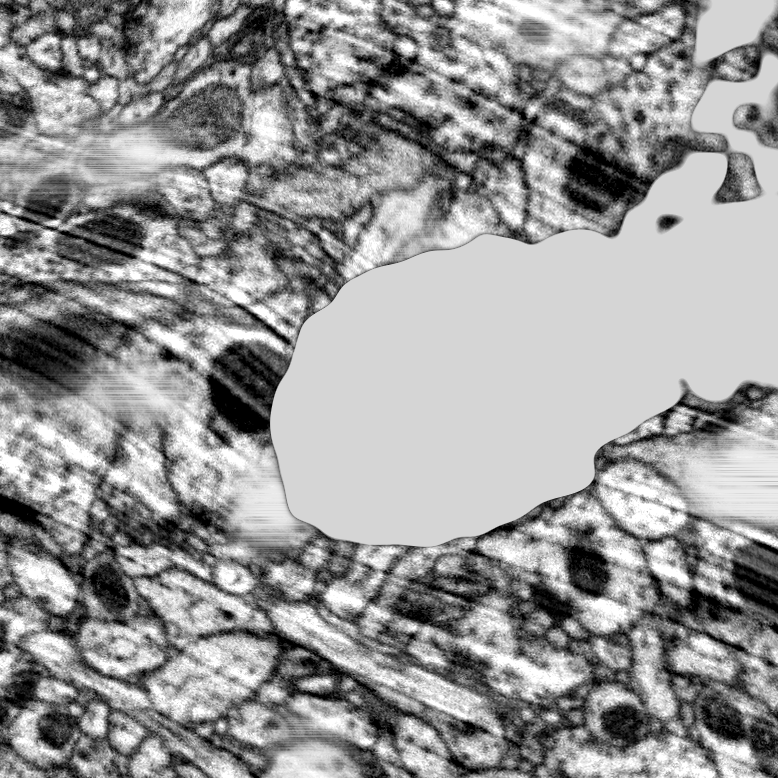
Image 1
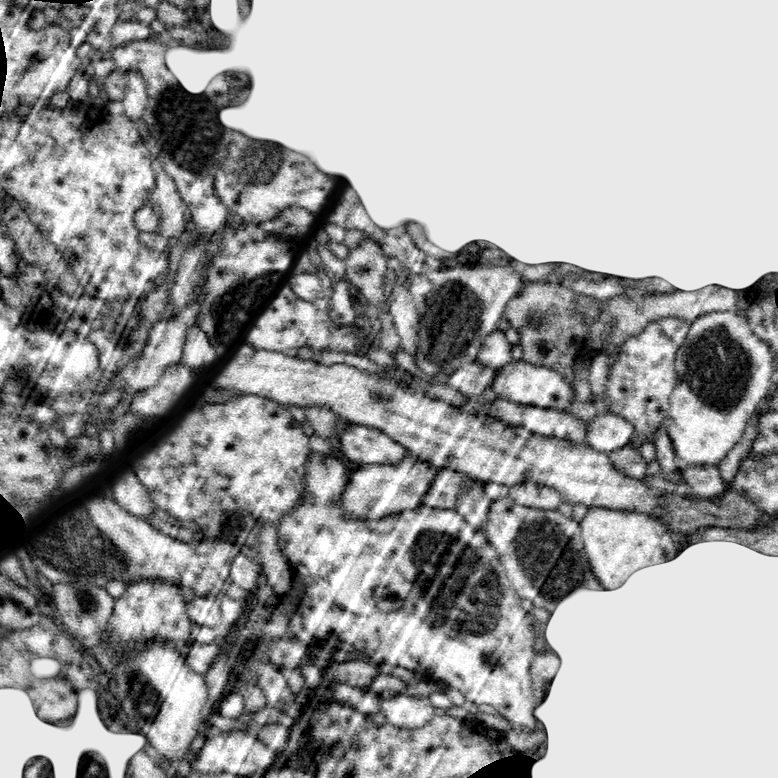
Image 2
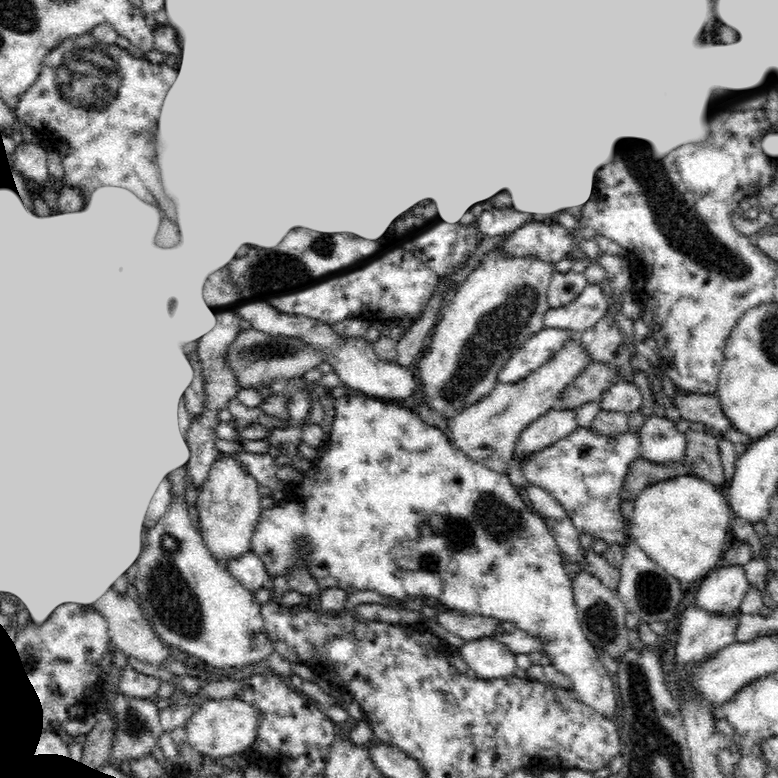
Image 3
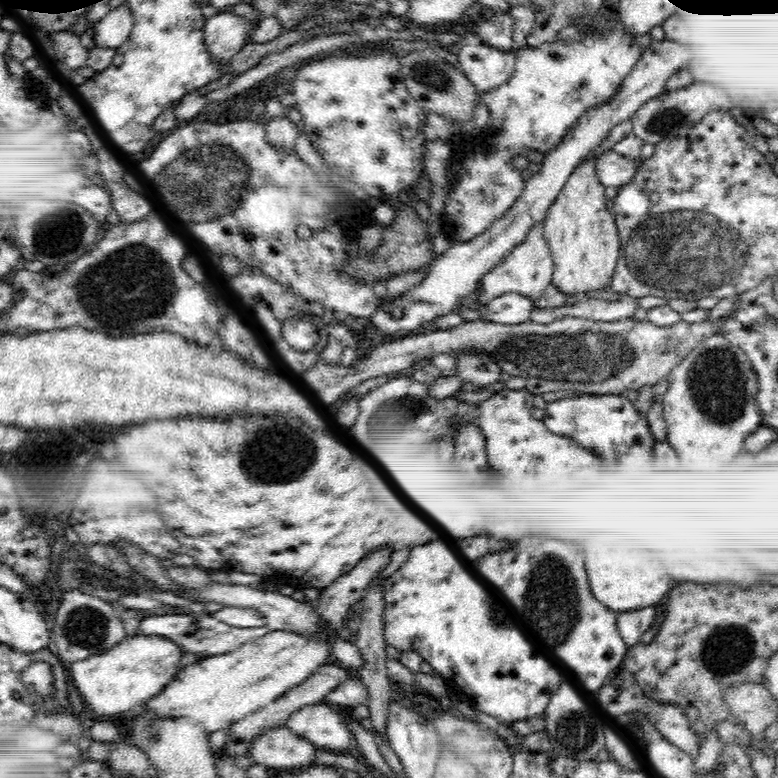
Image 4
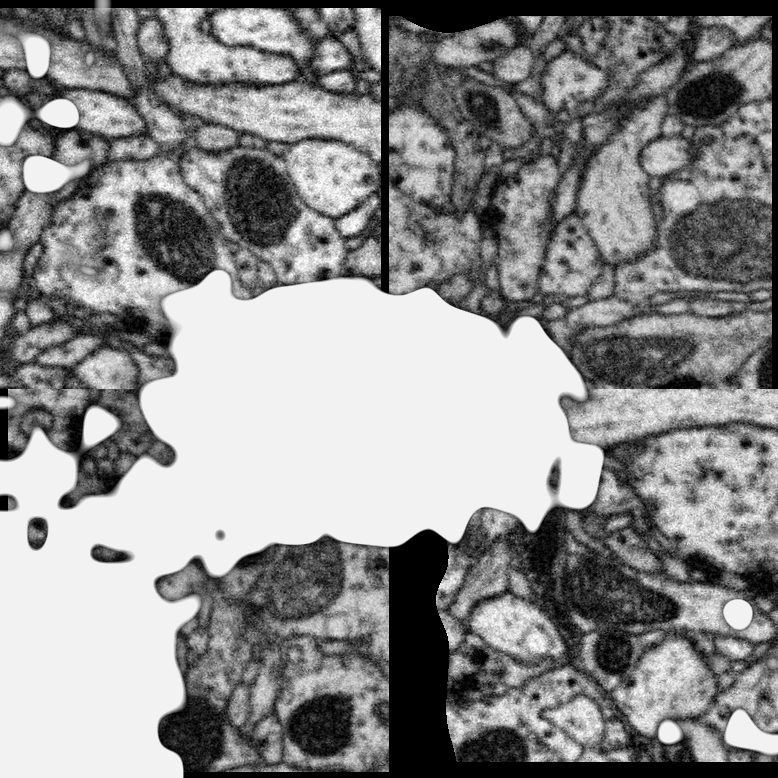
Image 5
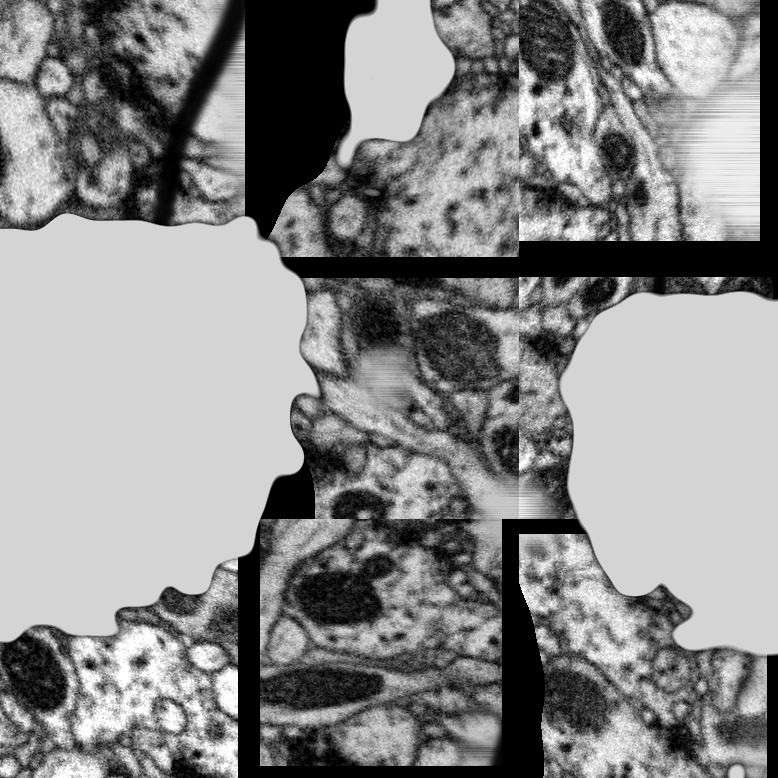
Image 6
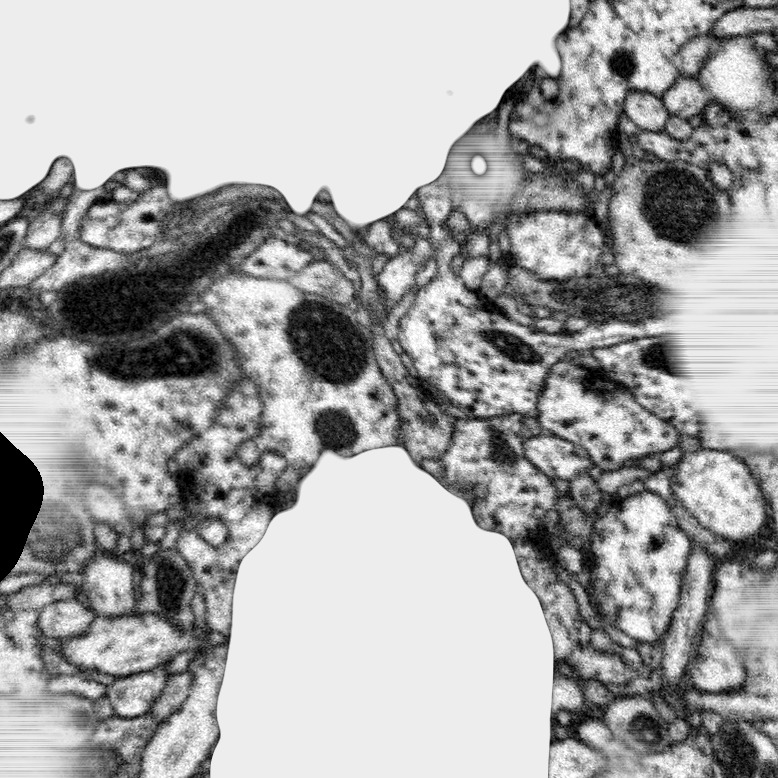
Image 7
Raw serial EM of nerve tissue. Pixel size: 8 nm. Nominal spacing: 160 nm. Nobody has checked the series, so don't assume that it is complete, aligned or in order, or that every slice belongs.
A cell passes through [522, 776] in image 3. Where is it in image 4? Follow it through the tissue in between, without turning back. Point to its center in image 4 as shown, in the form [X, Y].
[454, 775]

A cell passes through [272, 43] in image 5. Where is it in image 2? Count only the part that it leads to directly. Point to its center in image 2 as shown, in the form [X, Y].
[523, 384]

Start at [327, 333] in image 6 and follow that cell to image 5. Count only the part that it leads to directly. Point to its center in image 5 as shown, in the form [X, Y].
[515, 627]

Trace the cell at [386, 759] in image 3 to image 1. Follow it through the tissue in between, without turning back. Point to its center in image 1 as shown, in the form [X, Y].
[257, 725]

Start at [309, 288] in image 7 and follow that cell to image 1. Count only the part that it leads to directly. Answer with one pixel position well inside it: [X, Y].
[287, 315]

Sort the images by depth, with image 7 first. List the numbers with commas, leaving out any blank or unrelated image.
7, 1, 4, 5, 2, 6, 3

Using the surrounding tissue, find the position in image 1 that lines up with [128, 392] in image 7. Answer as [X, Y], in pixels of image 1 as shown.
[64, 432]

